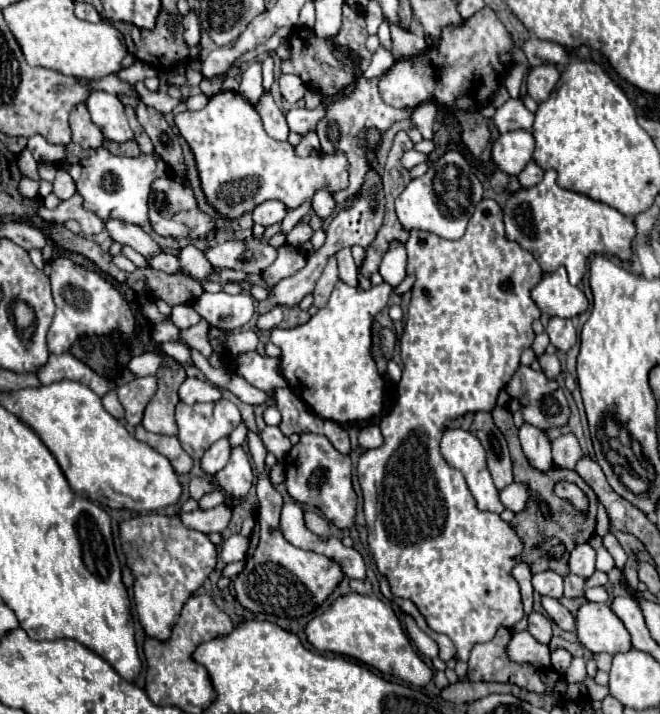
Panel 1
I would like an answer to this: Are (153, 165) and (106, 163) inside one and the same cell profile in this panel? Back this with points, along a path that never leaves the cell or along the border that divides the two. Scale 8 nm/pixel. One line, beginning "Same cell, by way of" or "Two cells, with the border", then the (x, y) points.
Same cell, by way of (130, 166)

